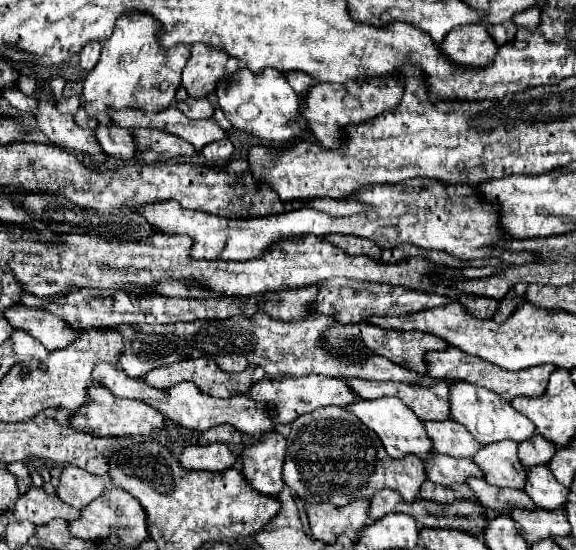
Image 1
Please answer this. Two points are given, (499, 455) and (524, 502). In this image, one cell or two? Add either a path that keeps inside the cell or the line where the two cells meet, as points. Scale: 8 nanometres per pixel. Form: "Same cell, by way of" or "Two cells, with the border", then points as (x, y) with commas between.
Two cells, with the border (484, 478), (489, 485), (494, 485), (495, 487), (500, 487), (501, 489), (511, 488), (514, 490), (524, 490)

